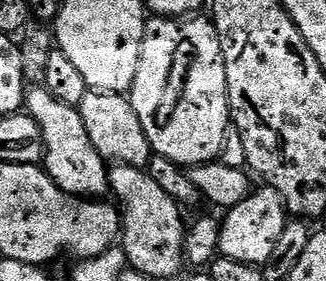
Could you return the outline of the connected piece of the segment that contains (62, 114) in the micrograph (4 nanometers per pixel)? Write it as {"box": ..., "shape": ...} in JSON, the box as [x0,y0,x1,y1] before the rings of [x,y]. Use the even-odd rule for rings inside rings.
{"box":[25,85,111,200],"shape":[[[30,85],[26,89],[25,110],[40,125],[40,133],[44,137],[46,153],[44,170],[52,177],[52,181],[65,195],[77,195],[79,199],[101,200],[111,194],[110,172],[106,160],[96,153],[96,145],[88,138],[88,129],[84,129],[84,121],[77,107],[64,105],[64,101],[56,101],[52,93],[44,85]]]}

